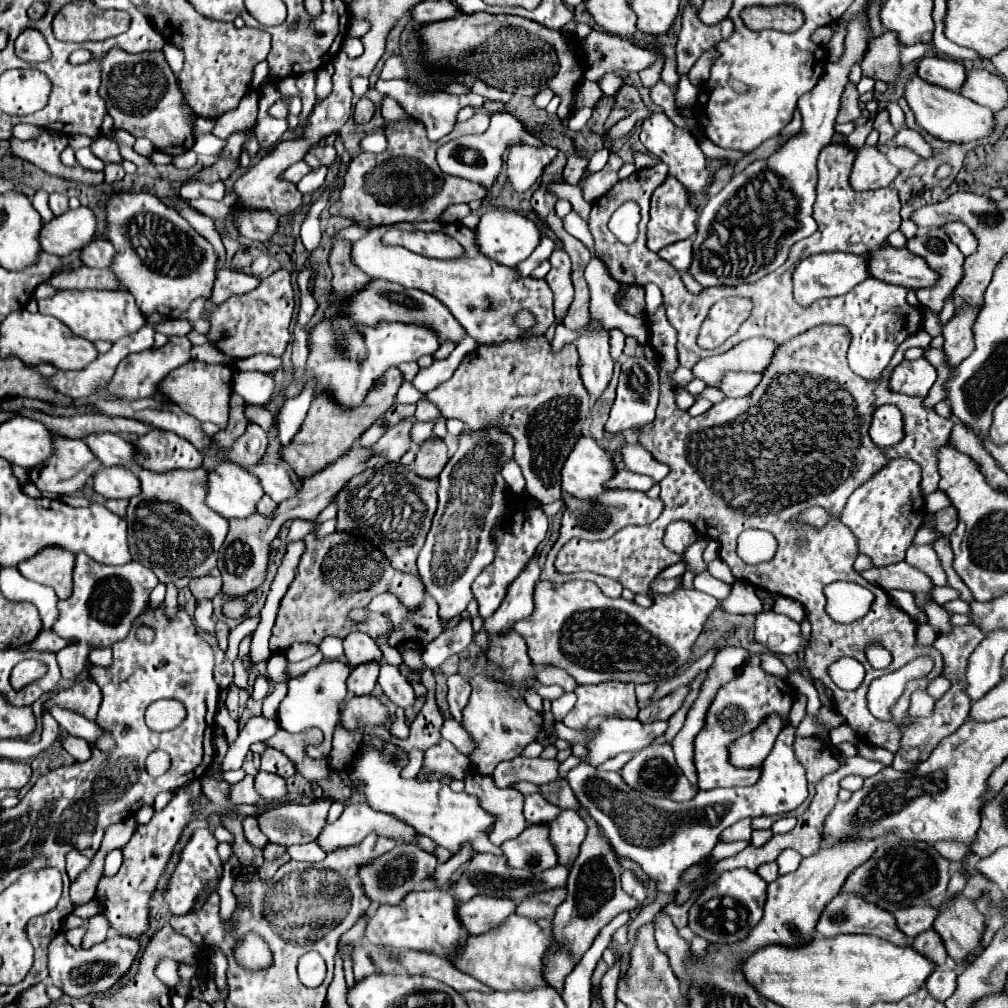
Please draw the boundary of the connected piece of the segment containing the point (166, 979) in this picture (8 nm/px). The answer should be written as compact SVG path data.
M162 957L156 965L156 975L158 975L158 979L162 979L162 983L166 983L166 987L174 987L180 981L178 979L178 963Z

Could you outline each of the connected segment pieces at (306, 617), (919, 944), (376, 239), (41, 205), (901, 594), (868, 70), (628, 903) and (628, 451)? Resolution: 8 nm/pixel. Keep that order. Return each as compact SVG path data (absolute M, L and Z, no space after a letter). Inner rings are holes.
M334 531L324 539L316 535L308 535L306 551L298 565L298 575L288 587L286 595L280 601L278 617L270 637L270 651L280 653L296 641L308 641L320 645L324 637L344 639L352 631L362 631L372 639L388 637L394 631L394 625L384 615L370 615L368 623L354 625L346 619L346 613L354 607L366 607L374 595L390 591L398 597L398 601L410 611L410 607L418 607L422 603L424 585L420 583L420 575L406 575L406 571L394 571L390 561L378 547L366 543L366 539L358 539L356 535L348 535L348 531Z
M934 929L920 933L920 935L914 939L912 947L914 947L920 955L926 955L936 967L942 967L942 965L946 963L946 957L948 957L948 955L946 955L944 943L942 943L940 935L938 935Z
M458 221L442 223L442 233L454 237L464 247L464 255L456 259L432 259L412 253L404 247L386 247L380 243L386 229L388 229L386 225L372 227L362 239L354 241L352 263L374 279L386 279L402 287L420 289L434 295L450 309L450 313L458 319L458 323L466 329L466 333L472 335L480 345L500 343L504 339L516 339L522 337L524 333L542 335L554 321L552 291L548 283L544 279L536 281L532 277L518 277L514 269L498 265L496 261L484 257L474 245L474 231L464 227L462 223ZM470 305L474 305L474 311L470 309ZM520 311L530 311L536 317L534 329L522 331L516 327L514 317Z
M36 191L36 193L32 195L32 205L34 205L34 209L40 213L42 221L52 219L54 213L52 213L50 207L48 207L48 193L46 193L46 191Z
M894 589L894 591L888 591L888 595L890 595L890 605L892 605L892 607L896 607L896 609L900 609L900 611L904 611L904 613L916 617L916 619L920 619L920 623L926 623L926 615L918 611L912 593Z
M886 31L878 37L870 37L870 47L862 57L862 75L872 79L882 79L886 83L894 81L900 67L898 67L898 49L900 43L892 31Z
M586 809L578 811L582 819L588 823L588 835L580 847L580 853L576 861L570 867L568 883L566 883L566 899L558 905L554 919L552 919L552 935L554 935L554 947L546 951L544 959L544 979L546 983L556 989L560 995L564 991L564 979L572 969L578 965L582 955L590 949L594 937L600 933L604 925L608 925L618 913L632 911L640 907L642 903L630 897L620 887L620 865L616 861L616 855L608 843L608 839L602 835L596 821L588 815Z
M638 443L626 445L622 449L622 455L624 455L626 469L636 471L636 473L644 473L644 475L652 477L656 483L660 483L670 473L670 469L664 463L654 461L652 455L648 451L644 451L644 447L638 445Z

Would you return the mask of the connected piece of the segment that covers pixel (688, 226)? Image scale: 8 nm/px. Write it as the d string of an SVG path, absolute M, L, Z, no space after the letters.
M668 177L654 195L648 221L648 247L660 251L666 245L688 239L696 233L696 209L688 201L684 187Z

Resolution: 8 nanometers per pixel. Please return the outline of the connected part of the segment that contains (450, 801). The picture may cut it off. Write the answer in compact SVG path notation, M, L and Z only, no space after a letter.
M374 741L374 747L372 743L370 745L360 745L358 753L352 757L352 761L346 765L346 773L348 773L348 779L352 783L356 783L356 793L364 795L366 803L374 809L374 811L382 811L382 813L388 813L388 815L394 815L396 819L412 825L420 835L426 835L430 837L436 845L440 847L446 847L450 851L458 851L460 843L464 841L470 841L474 851L476 853L492 853L492 855L502 855L502 849L492 845L488 841L488 833L486 829L494 823L494 817L488 815L480 805L478 805L478 799L472 797L472 795L466 795L466 793L456 793L448 787L448 783L444 781L436 781L436 783L428 783L428 781L418 781L418 779L404 779L400 773L402 769L408 765L408 753L398 747L398 745L392 745L392 743L386 743L386 741Z

